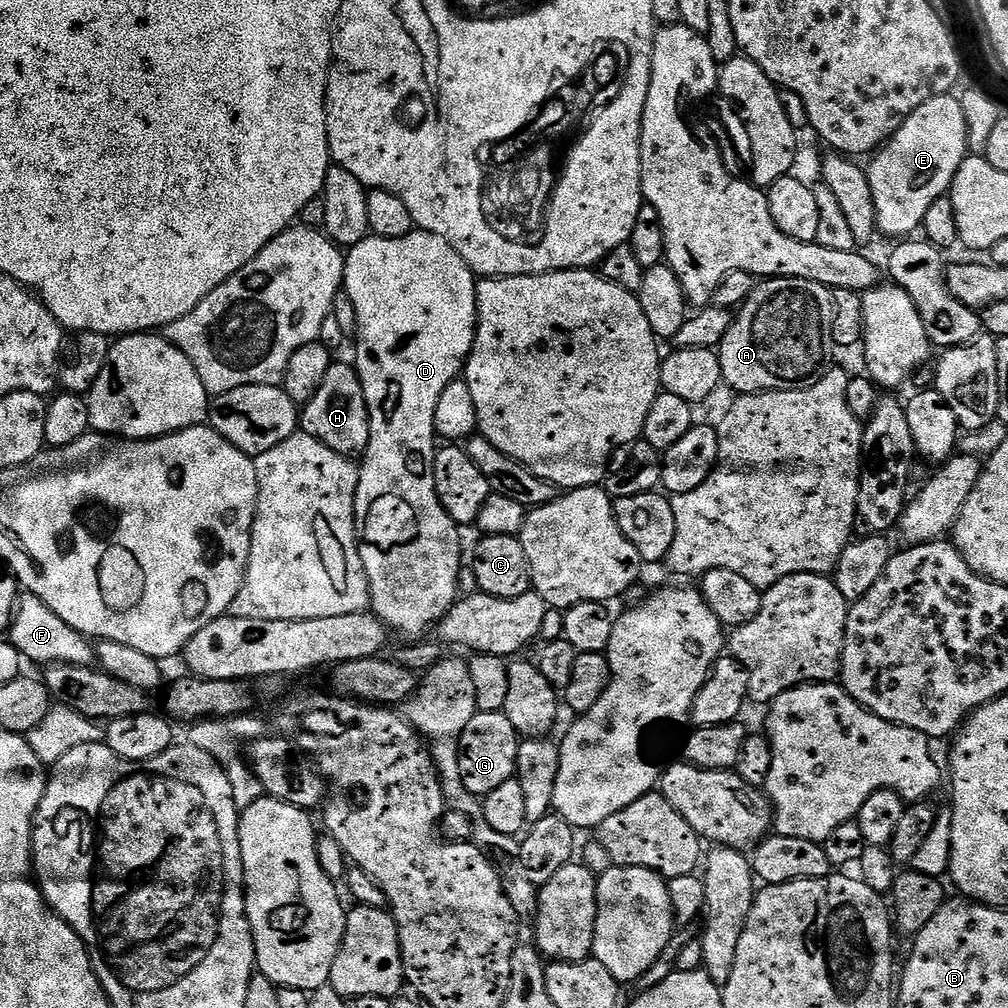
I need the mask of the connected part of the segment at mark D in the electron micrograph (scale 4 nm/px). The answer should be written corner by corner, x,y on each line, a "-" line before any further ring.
414,230
409,236
402,238
382,238
369,235
362,242
351,245
347,249
344,261
343,291
348,293
350,302
354,302
354,314
358,314
358,326
354,343
356,343
356,360
354,367
362,382
362,390
368,407
370,418
370,442
364,451
362,463
359,465
360,481
356,491
356,535
360,543
360,557
364,573
368,579
368,595
371,611
375,612
393,633
401,632
410,638
423,637
424,631
435,629
441,618
452,609
458,599
460,588
460,532
461,529
446,514
442,502
438,498
438,490
434,482
434,462
438,451
438,437
434,426
434,409
438,407
438,394
450,386
463,373
464,365
468,363
468,355
472,353
476,337
476,286
478,280
466,262
442,238
429,232

